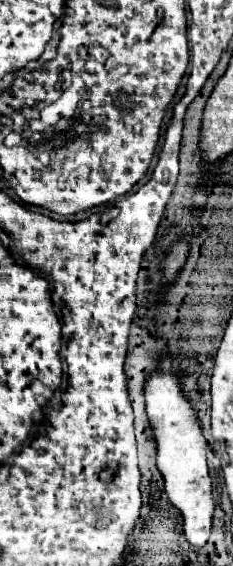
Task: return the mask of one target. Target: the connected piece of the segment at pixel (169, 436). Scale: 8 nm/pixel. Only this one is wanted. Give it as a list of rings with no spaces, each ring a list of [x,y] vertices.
[[[161,357],[159,371],[151,373],[145,383],[145,401],[147,401],[147,415],[155,433],[157,441],[157,467],[165,477],[165,491],[183,517],[185,537],[193,547],[203,547],[209,539],[211,519],[213,519],[213,483],[207,469],[205,457],[205,437],[201,433],[195,409],[185,399],[181,391],[181,379],[173,373],[173,359]]]

